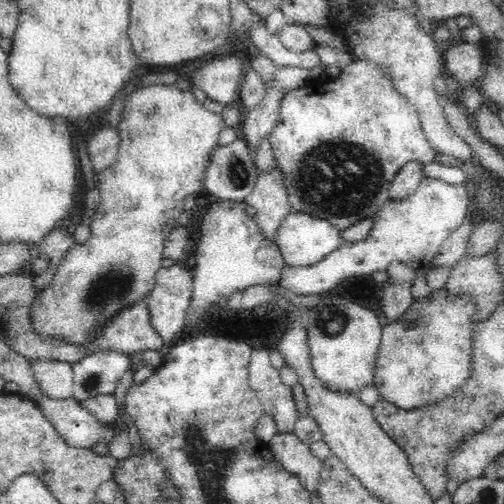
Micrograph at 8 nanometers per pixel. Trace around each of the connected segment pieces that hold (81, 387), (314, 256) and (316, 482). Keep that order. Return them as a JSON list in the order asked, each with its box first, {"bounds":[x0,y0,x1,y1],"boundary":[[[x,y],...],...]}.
[{"bounds":[74,350,130,404],"boundary":[[[104,350],[74,364],[74,400],[78,404],[90,398],[114,394],[124,374],[130,370],[130,356]]]},{"bounds":[276,210,344,266],"boundary":[[[294,210],[282,220],[278,228],[276,244],[286,266],[314,266],[316,262],[326,258],[330,252],[338,250],[344,244],[344,240],[342,240],[342,232],[334,228],[330,222],[326,222],[324,218],[316,218],[312,214]]]},{"bounds":[268,434,324,496],"boundary":[[[276,434],[268,442],[268,448],[282,464],[282,468],[298,478],[298,482],[310,492],[310,496],[316,496],[316,492],[320,492],[320,470],[324,464],[312,454],[310,446],[302,444],[296,438],[296,434]]]}]

